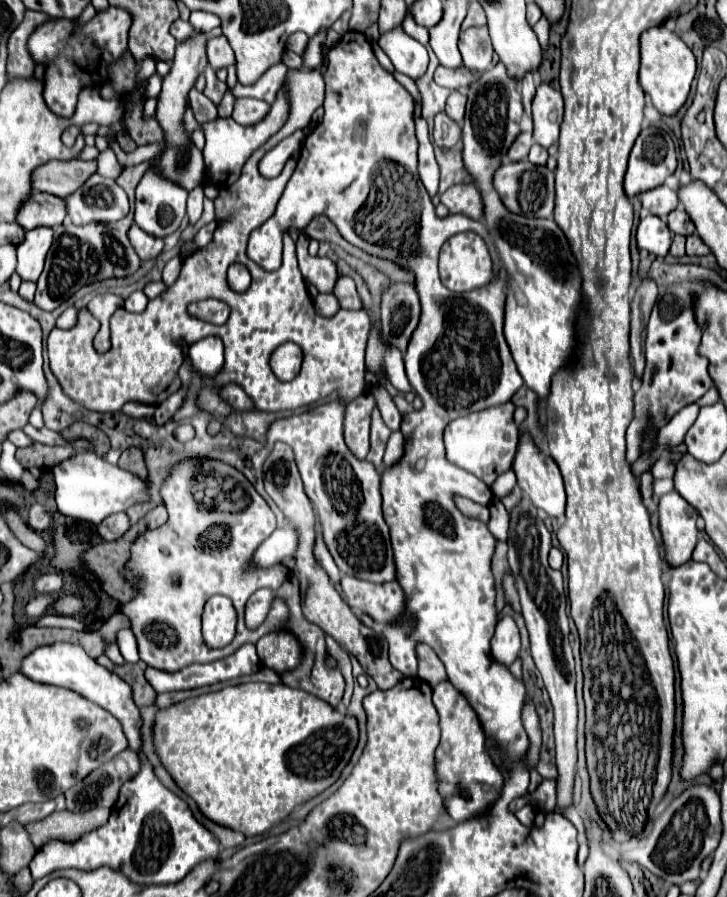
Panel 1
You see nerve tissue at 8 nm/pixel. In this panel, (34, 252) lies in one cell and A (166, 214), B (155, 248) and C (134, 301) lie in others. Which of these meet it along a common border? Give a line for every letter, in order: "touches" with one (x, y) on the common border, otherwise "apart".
A: apart
B: apart
C: apart

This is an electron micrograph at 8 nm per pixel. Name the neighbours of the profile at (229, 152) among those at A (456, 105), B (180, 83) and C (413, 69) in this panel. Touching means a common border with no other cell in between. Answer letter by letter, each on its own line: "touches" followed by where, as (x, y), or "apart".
A: apart
B: touches (203, 164)
C: apart

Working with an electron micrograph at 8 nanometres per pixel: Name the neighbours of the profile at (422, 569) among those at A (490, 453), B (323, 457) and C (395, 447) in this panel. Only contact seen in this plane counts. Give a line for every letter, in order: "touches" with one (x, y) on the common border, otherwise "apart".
A: touches (445, 449)
B: touches (387, 528)
C: touches (403, 450)

